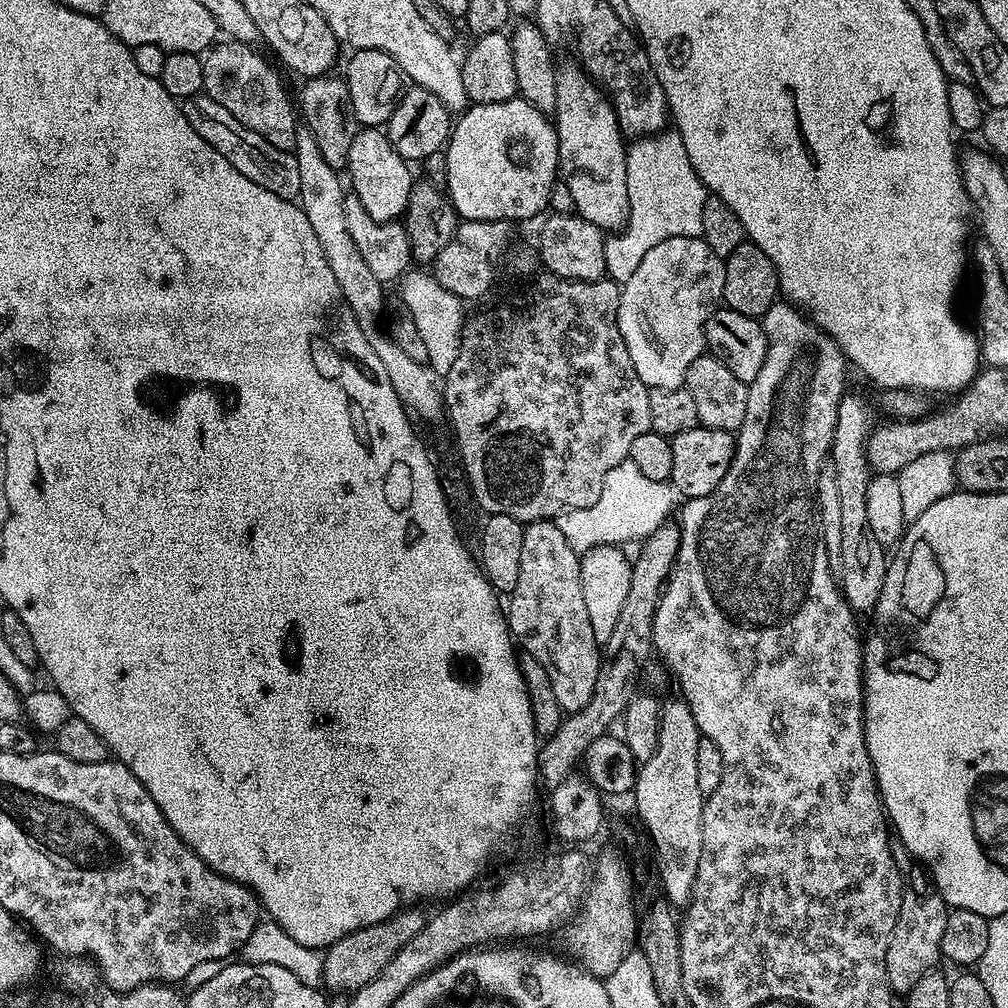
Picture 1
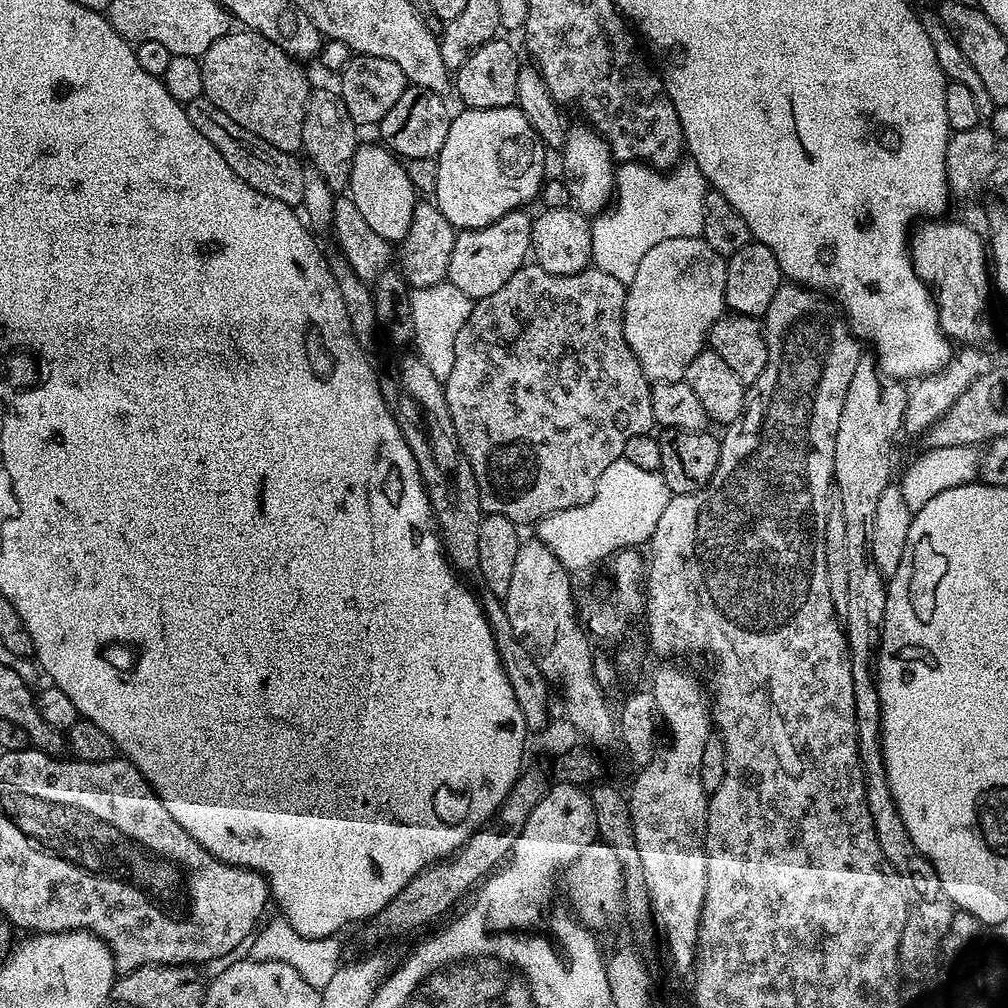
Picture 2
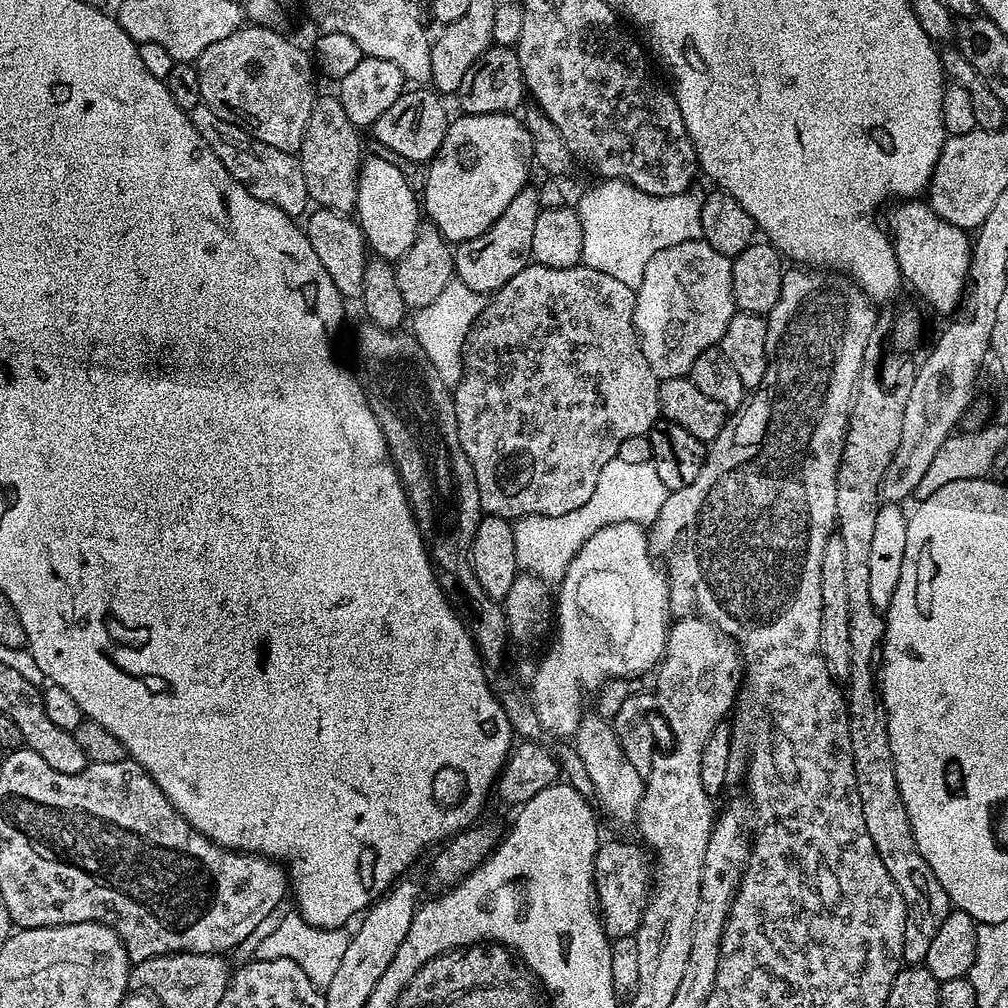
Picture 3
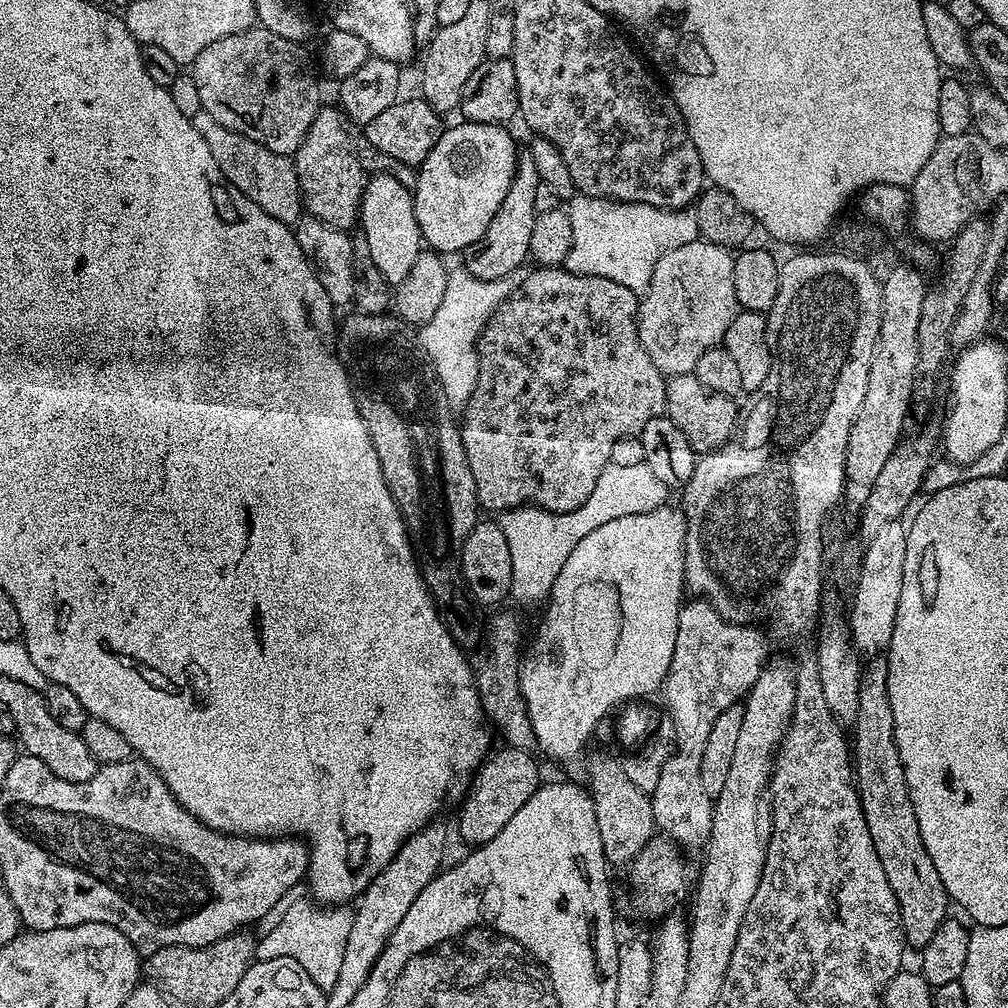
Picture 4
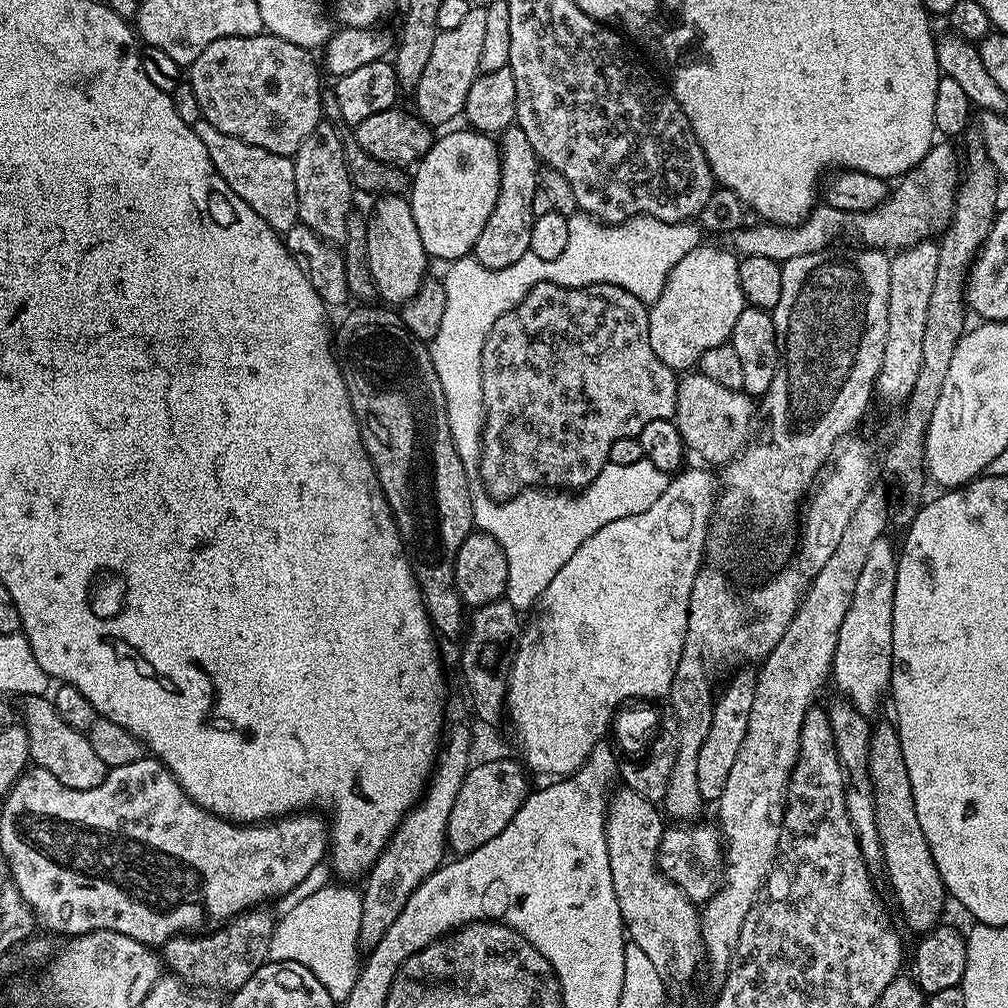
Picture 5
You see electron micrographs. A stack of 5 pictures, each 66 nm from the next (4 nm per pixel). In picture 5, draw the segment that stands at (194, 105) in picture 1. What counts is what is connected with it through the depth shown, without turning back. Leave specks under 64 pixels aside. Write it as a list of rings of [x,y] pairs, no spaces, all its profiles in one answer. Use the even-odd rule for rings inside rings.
[[[200,119],[194,126],[198,138],[202,138],[202,146],[206,146],[206,154],[210,154],[210,162],[226,178],[230,190],[265,220],[278,233],[287,234],[290,226],[298,223],[298,186],[294,186],[294,166],[291,156],[274,154],[270,150],[262,150],[242,138],[234,138],[230,134],[222,134],[218,126],[209,120]]]

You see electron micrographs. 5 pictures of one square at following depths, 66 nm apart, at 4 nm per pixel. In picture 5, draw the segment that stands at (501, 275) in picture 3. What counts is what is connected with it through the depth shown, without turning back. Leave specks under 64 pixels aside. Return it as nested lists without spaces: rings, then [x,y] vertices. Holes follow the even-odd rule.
[[[513,126],[499,133],[500,145],[500,185],[498,186],[498,202],[494,202],[494,214],[490,214],[482,234],[478,234],[478,242],[474,255],[482,266],[487,268],[505,268],[529,251],[530,235],[535,216],[532,212],[532,200],[539,188],[540,162],[535,150],[530,146],[530,138],[526,138],[526,130]]]

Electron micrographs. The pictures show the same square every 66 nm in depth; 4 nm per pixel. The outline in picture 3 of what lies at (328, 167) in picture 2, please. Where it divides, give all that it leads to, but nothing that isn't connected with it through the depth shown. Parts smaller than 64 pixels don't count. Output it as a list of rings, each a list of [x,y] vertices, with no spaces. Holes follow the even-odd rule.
[[[321,95],[316,105],[310,110],[310,122],[306,122],[306,134],[302,138],[302,146],[298,153],[302,166],[302,178],[306,178],[308,199],[313,205],[329,208],[331,212],[351,213],[358,198],[358,174],[362,163],[360,152],[361,133],[346,118],[346,110],[342,110],[342,102],[335,96]]]

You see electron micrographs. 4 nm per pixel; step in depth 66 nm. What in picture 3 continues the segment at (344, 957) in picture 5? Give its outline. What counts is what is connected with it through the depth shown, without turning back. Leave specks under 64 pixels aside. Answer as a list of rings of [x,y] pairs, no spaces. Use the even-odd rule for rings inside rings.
[[[292,910],[289,916],[282,917],[272,929],[270,928],[255,941],[255,944],[257,943],[255,959],[286,958],[290,962],[298,962],[298,966],[302,966],[302,971],[305,972],[306,978],[310,978],[310,982],[314,982],[321,990],[327,988],[328,983],[334,979],[338,966],[342,963],[342,954],[346,954],[349,933],[344,928],[314,926],[302,919],[299,911],[296,910]]]

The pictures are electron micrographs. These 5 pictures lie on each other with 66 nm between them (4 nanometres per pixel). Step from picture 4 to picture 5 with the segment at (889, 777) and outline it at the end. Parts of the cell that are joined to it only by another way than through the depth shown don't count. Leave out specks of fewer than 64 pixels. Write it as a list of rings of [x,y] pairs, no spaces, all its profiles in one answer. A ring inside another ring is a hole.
[[[895,723],[871,725],[868,738],[868,777],[872,783],[874,798],[874,822],[878,822],[878,838],[882,842],[884,858],[882,868],[888,871],[888,882],[896,895],[896,904],[908,923],[908,928],[915,934],[929,932],[941,923],[940,915],[944,912],[946,893],[944,883],[938,874],[938,866],[934,866],[934,858],[930,854],[930,846],[926,842],[926,834],[922,834],[922,826],[918,826],[918,814],[914,810],[914,794],[910,790],[910,774],[906,770],[906,762],[902,758],[900,735],[896,733]]]

